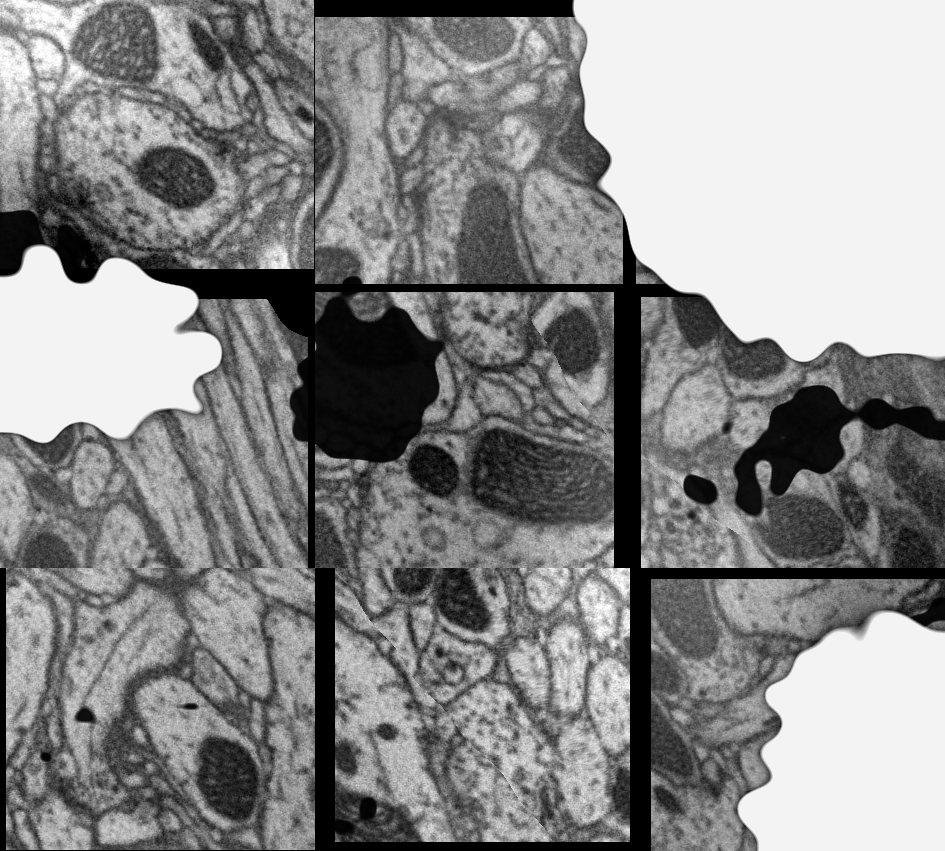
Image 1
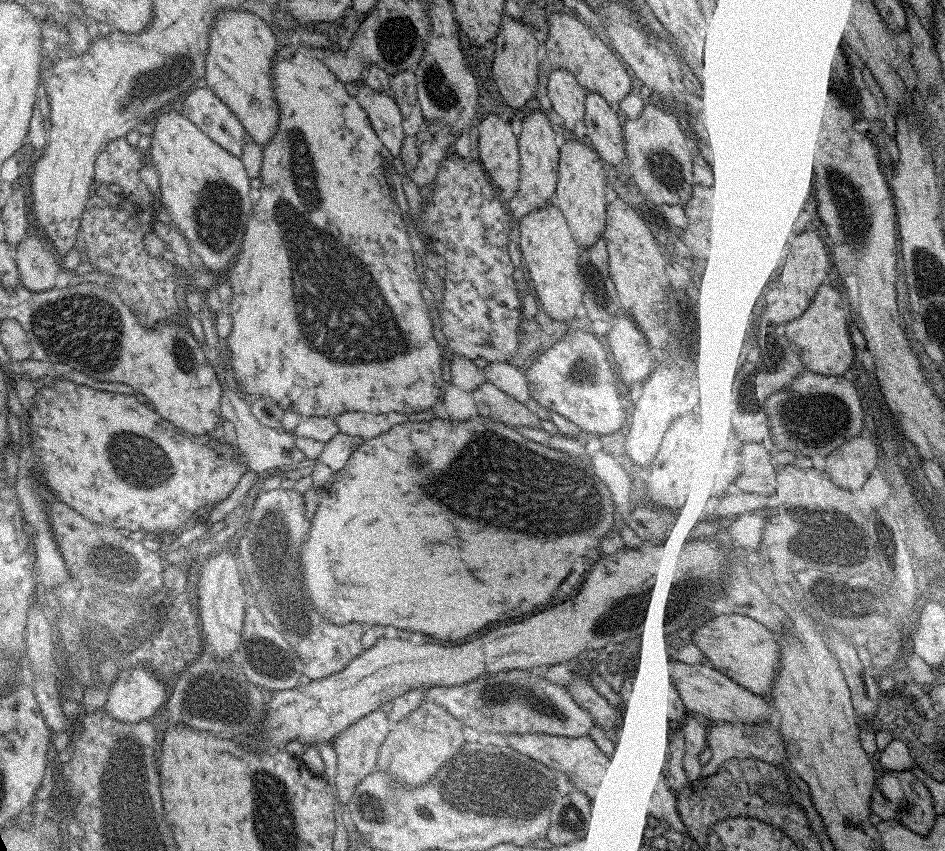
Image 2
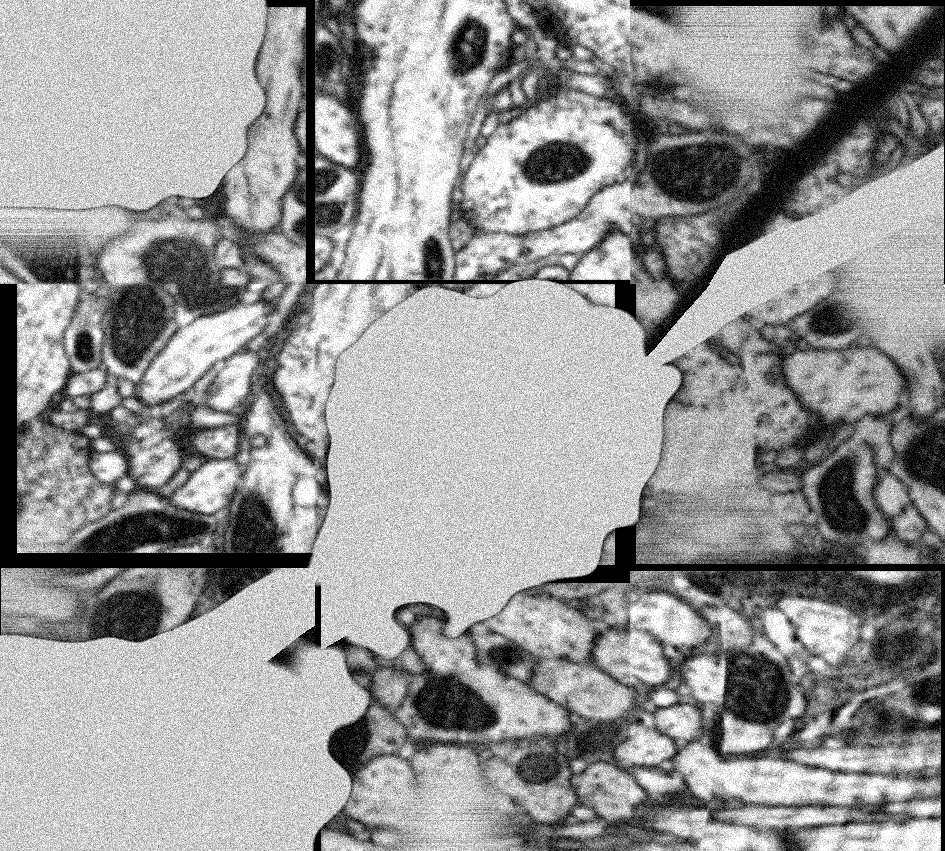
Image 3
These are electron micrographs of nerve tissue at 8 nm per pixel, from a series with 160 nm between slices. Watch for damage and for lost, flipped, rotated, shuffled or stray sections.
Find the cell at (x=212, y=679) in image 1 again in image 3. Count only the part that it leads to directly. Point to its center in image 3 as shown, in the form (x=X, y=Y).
(x=832, y=325)

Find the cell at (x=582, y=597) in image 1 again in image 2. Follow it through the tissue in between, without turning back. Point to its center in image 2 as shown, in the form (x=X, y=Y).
(x=567, y=97)

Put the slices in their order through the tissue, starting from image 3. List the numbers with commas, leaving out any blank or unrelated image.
3, 2, 1

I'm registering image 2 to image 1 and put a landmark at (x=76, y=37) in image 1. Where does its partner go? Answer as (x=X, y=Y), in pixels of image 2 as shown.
(x=41, y=313)

